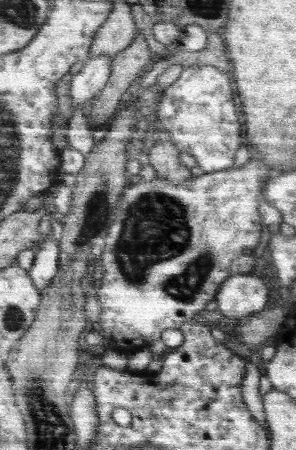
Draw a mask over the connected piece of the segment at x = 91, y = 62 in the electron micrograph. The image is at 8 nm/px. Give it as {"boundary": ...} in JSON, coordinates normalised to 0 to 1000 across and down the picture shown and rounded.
{"boundary":[[[375,124],[297,127],[284,140],[287,151],[253,167],[243,189],[253,247],[280,240],[294,227],[311,229],[328,209],[365,189],[368,167],[378,162]]]}

